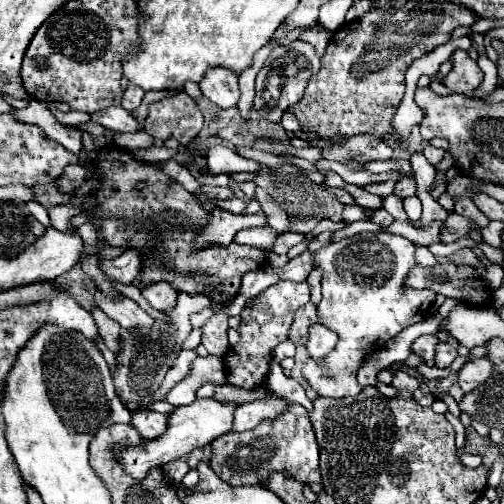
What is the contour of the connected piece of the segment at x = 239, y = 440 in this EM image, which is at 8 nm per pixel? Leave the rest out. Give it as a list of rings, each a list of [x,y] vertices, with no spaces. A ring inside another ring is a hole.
[[[291,405],[291,409],[287,409],[285,413],[271,421],[263,421],[255,429],[217,437],[217,441],[213,441],[211,445],[209,465],[229,485],[265,485],[269,475],[277,471],[289,473],[303,485],[321,483],[315,431],[307,409],[301,405]]]

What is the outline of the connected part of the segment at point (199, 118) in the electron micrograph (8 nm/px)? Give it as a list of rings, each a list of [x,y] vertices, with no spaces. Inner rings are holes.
[[[185,91],[165,101],[159,101],[159,107],[149,109],[145,121],[145,131],[157,141],[167,141],[169,137],[173,137],[179,139],[179,143],[183,145],[189,145],[199,135],[201,127],[203,127],[203,115],[197,103]],[[193,113],[195,113],[195,129],[193,129]],[[191,129],[193,133],[189,133]]]

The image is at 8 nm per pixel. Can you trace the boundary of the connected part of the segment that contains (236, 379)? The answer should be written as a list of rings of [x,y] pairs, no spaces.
[[[279,281],[279,283],[271,285],[269,289],[265,289],[261,295],[257,295],[253,307],[243,309],[243,313],[241,313],[243,321],[239,325],[241,341],[235,347],[231,347],[225,357],[227,383],[233,383],[243,389],[253,389],[267,377],[273,347],[287,339],[289,325],[293,321],[293,313],[309,301],[309,295],[311,295],[311,287],[307,281],[299,281],[299,283],[297,281]]]

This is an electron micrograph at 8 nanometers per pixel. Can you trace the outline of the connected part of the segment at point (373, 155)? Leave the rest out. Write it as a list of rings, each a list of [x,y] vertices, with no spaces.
[[[353,135],[345,139],[345,145],[325,147],[323,157],[339,161],[339,163],[345,163],[347,159],[377,161],[377,159],[391,159],[393,149],[373,135]]]

